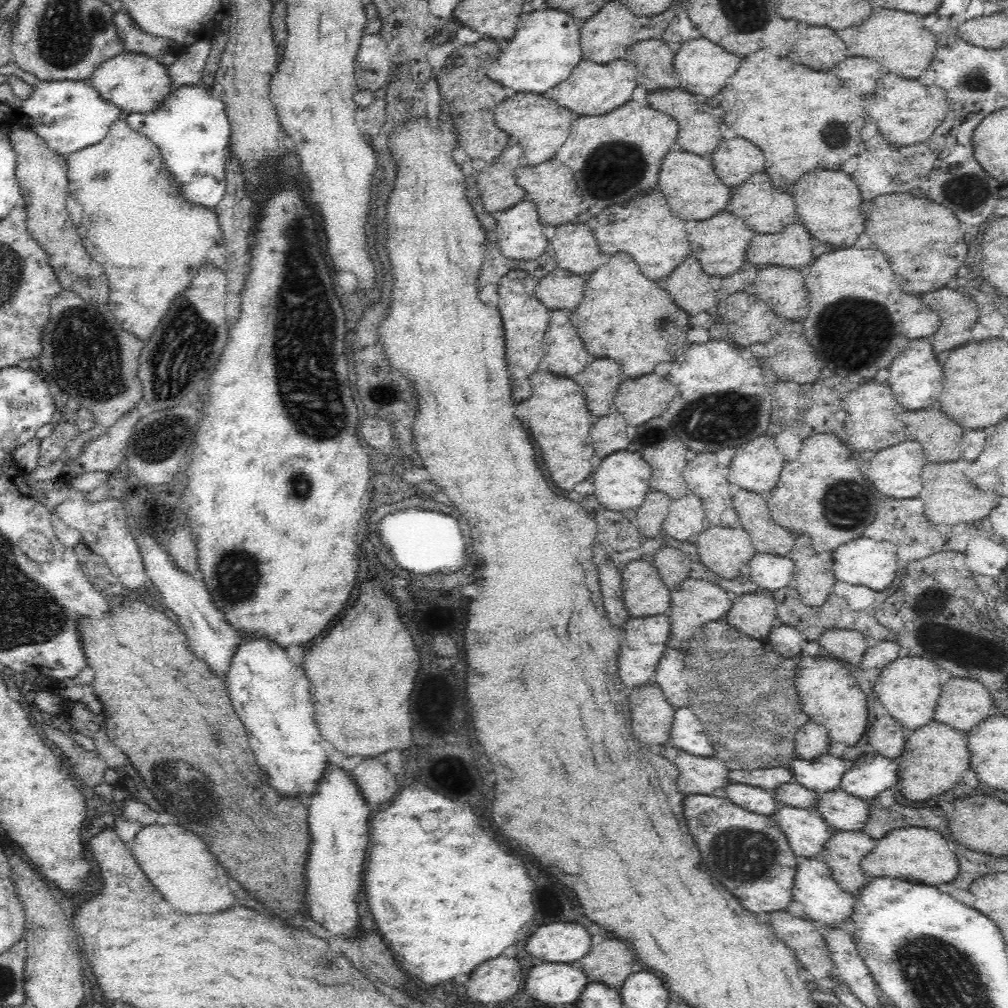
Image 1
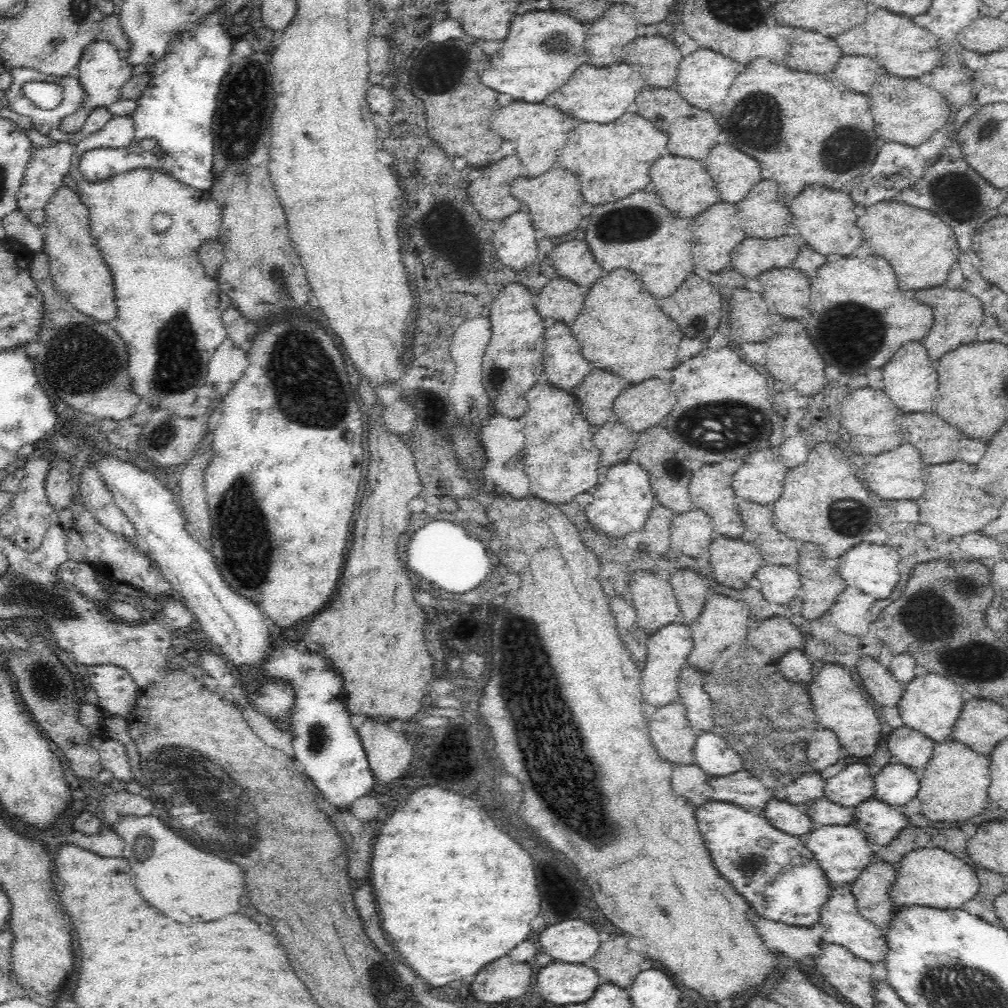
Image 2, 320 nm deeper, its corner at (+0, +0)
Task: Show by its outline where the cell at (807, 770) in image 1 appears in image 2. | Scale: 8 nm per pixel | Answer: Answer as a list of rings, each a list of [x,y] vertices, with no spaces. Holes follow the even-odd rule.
[[[864,763],[850,764],[825,781],[825,797],[839,806],[857,809],[874,796],[875,780]]]

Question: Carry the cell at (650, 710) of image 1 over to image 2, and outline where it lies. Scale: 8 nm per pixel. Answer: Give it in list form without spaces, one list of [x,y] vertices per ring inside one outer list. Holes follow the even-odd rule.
[[[670,703],[668,706],[658,707],[647,717],[649,720],[649,733],[652,744],[662,758],[674,765],[695,764],[693,748],[697,736],[693,733],[692,727],[686,716],[686,707],[682,703]]]

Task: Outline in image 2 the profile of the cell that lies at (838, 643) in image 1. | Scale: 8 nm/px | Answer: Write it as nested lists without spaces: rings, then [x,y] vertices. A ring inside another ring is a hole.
[[[868,656],[857,660],[857,669],[864,682],[865,693],[872,703],[884,710],[893,708],[898,712],[906,687],[897,682],[889,669]]]

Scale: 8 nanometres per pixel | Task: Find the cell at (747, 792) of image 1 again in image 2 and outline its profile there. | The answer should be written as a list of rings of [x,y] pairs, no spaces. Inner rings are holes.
[[[772,799],[772,802],[768,802],[762,816],[768,819],[771,826],[790,836],[805,839],[809,832],[814,830],[810,817],[797,806],[781,800]]]

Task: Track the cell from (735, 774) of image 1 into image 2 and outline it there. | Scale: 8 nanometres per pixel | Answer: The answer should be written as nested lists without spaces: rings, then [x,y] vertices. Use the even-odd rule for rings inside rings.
[[[817,772],[806,773],[793,783],[772,790],[773,798],[794,806],[810,804],[816,799],[825,797],[825,784],[825,779]]]

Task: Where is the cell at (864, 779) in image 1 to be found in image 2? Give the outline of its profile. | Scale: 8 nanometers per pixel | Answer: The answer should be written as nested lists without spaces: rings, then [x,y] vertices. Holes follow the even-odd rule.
[[[902,762],[884,765],[873,777],[873,798],[899,809],[911,803],[920,788],[920,773]]]

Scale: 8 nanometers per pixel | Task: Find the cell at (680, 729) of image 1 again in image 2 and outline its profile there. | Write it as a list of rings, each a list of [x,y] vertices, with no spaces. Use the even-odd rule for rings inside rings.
[[[703,732],[697,736],[693,753],[695,764],[708,777],[723,777],[741,771],[741,756],[716,732]]]

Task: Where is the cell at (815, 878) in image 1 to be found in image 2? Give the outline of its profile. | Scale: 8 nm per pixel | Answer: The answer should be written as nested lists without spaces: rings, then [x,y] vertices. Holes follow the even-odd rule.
[[[846,888],[832,891],[828,902],[822,907],[819,923],[824,926],[824,943],[843,946],[854,956],[864,959],[870,964],[885,960],[887,943],[884,939],[884,931],[878,930],[878,927],[868,922],[860,914],[855,896]]]

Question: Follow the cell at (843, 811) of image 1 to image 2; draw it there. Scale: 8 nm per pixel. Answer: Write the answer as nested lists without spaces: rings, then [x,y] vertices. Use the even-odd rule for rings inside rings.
[[[872,798],[856,809],[855,826],[879,849],[890,846],[910,823],[901,809]]]

